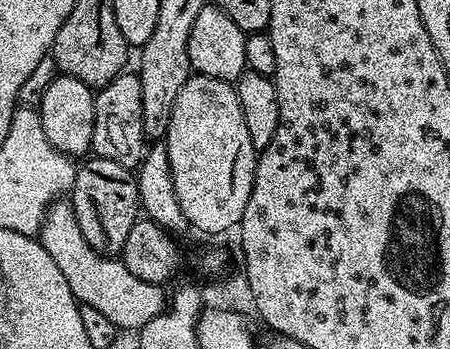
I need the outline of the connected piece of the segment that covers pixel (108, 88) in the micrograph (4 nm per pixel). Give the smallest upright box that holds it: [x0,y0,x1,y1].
[92,71,147,170]

